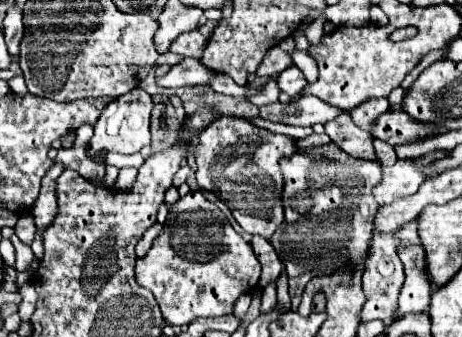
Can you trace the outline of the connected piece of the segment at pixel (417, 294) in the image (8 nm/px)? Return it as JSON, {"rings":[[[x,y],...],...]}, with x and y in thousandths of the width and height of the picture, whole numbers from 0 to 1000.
{"rings":[[[885,718],[859,724],[859,760],[868,766],[872,795],[877,795],[877,843],[864,878],[864,914],[859,914],[855,944],[868,944],[877,932],[924,926],[937,855],[920,813],[916,730],[898,730]]]}

